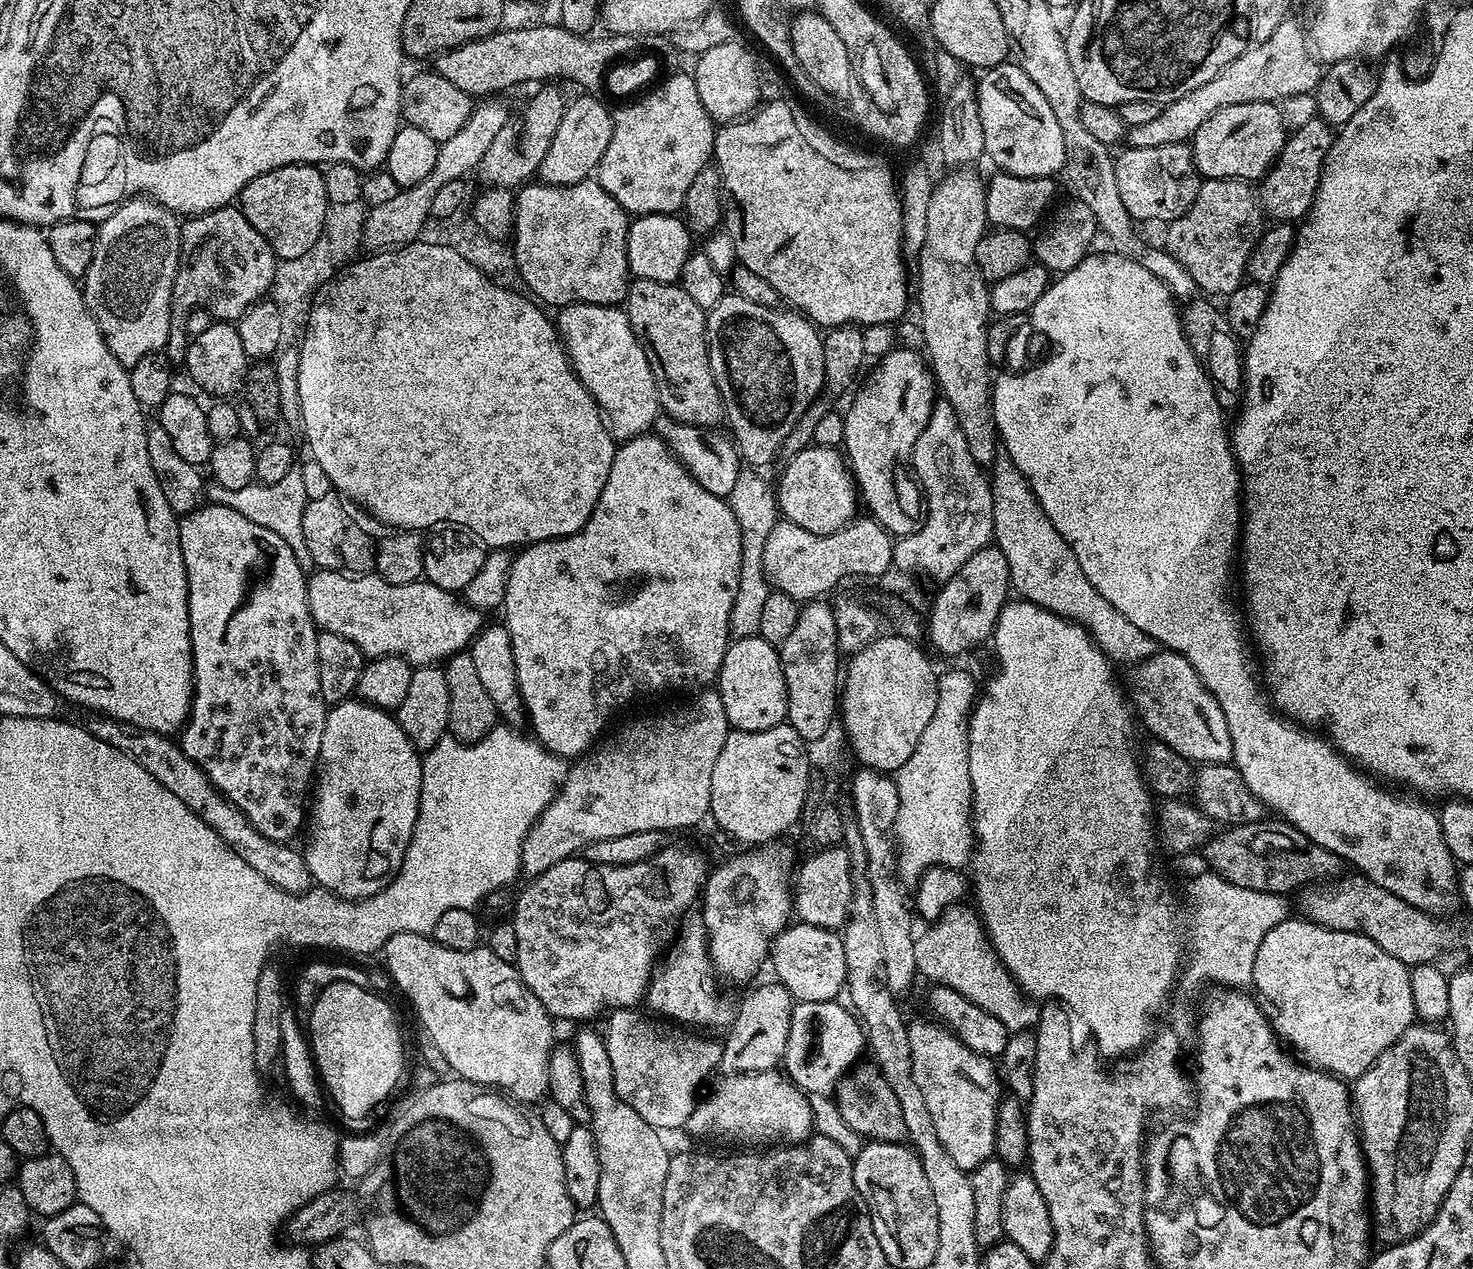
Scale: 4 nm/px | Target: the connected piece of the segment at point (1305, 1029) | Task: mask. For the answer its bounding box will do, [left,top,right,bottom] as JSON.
[1252,918,1416,1081]

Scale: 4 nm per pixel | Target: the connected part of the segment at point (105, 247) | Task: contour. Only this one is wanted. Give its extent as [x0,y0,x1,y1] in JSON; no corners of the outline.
[82,194,181,368]

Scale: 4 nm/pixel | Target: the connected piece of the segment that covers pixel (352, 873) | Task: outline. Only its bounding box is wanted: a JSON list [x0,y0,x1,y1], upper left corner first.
[303,698,421,900]

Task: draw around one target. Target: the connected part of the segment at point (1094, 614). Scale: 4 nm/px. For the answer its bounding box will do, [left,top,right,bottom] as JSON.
[990,454,1158,666]

